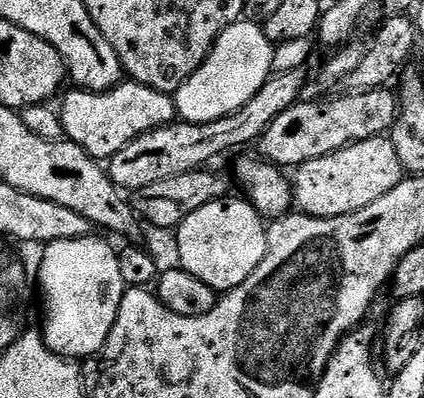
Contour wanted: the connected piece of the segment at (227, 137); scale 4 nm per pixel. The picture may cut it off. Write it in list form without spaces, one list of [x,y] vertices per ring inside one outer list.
[[[297,67],[296,69],[292,69],[291,71],[280,71],[274,74],[271,74],[270,78],[266,80],[266,84],[261,87],[260,90],[256,93],[256,97],[252,97],[252,101],[248,101],[248,105],[244,105],[240,109],[236,109],[236,113],[228,113],[228,117],[220,117],[216,121],[208,121],[207,123],[188,123],[185,121],[175,121],[169,123],[166,127],[158,127],[154,131],[149,131],[148,133],[144,133],[140,137],[136,137],[132,141],[128,141],[128,145],[124,145],[124,149],[120,149],[120,153],[116,153],[113,157],[111,157],[108,161],[108,174],[110,179],[126,193],[133,193],[139,191],[140,189],[144,189],[148,185],[156,185],[156,181],[164,181],[168,177],[180,177],[180,173],[188,173],[189,171],[196,171],[202,168],[205,168],[207,165],[213,164],[210,163],[213,159],[218,159],[221,155],[226,155],[229,151],[238,151],[241,152],[243,149],[241,147],[246,147],[257,142],[257,139],[261,137],[264,133],[264,129],[268,129],[268,125],[272,121],[276,121],[276,117],[280,117],[280,113],[284,113],[284,109],[288,109],[293,103],[299,102],[303,98],[302,90],[306,87],[306,74],[307,72],[303,70],[301,67]]]

